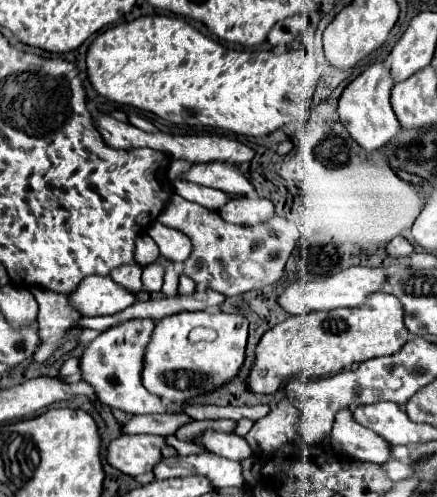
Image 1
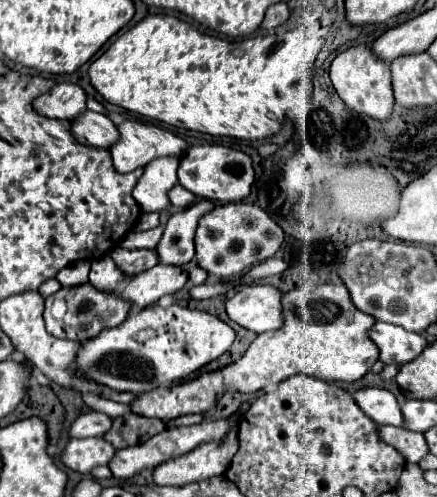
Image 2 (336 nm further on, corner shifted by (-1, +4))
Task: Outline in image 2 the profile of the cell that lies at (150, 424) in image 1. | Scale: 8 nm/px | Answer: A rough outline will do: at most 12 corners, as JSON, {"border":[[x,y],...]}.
{"border":[[81,413],[69,437],[101,437],[111,429],[111,417]]}

